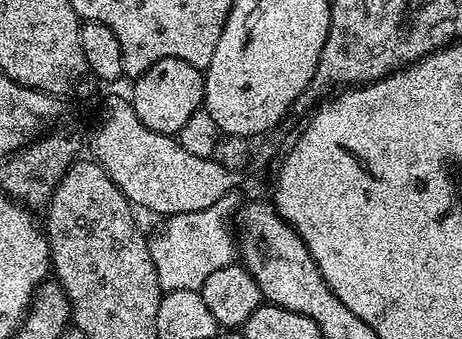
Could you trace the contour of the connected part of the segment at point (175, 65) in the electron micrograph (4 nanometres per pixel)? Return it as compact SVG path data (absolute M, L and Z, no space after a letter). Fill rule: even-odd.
M162 58L131 81L130 99L134 114L152 131L175 137L186 126L190 114L201 111L204 103L204 73L182 62L182 58Z

